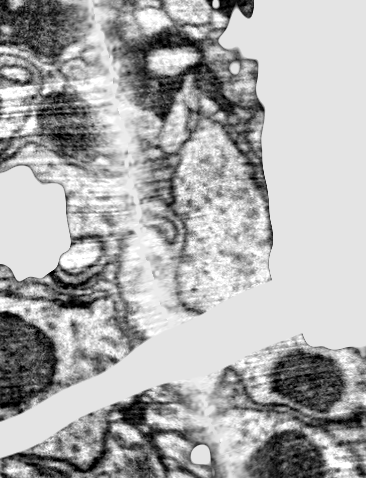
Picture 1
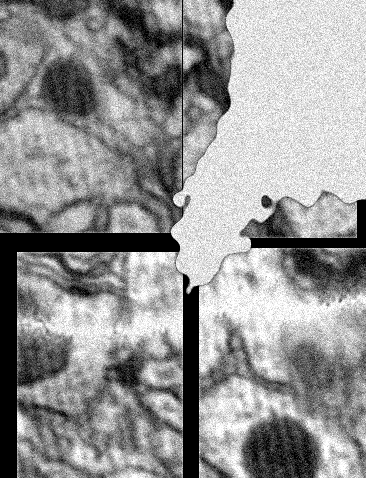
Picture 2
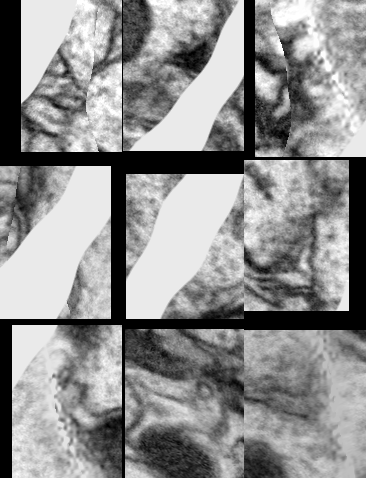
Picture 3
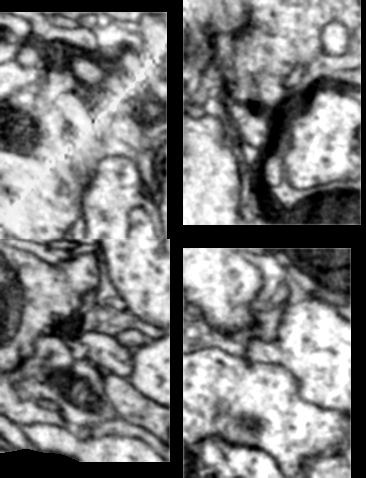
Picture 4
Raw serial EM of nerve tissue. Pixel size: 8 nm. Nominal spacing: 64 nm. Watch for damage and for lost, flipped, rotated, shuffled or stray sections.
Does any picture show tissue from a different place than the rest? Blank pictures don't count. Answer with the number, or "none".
none

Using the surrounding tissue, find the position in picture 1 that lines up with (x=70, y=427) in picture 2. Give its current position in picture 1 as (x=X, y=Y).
(x=76, y=475)

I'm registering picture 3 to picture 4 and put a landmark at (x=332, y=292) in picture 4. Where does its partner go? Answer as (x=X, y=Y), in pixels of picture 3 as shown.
(x=361, y=337)

